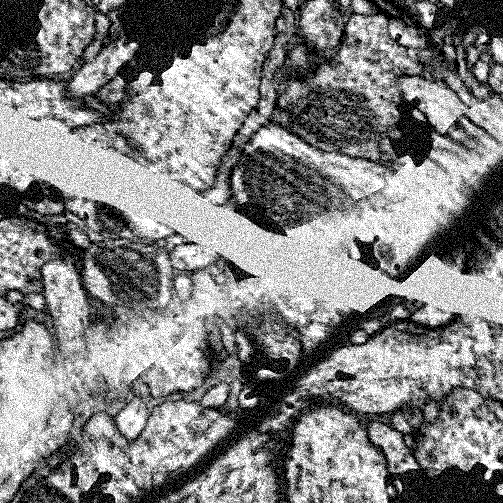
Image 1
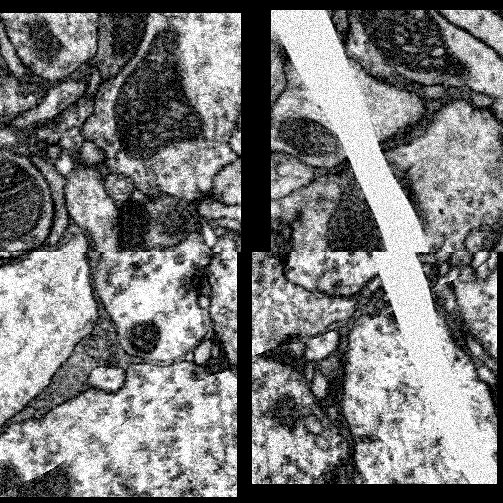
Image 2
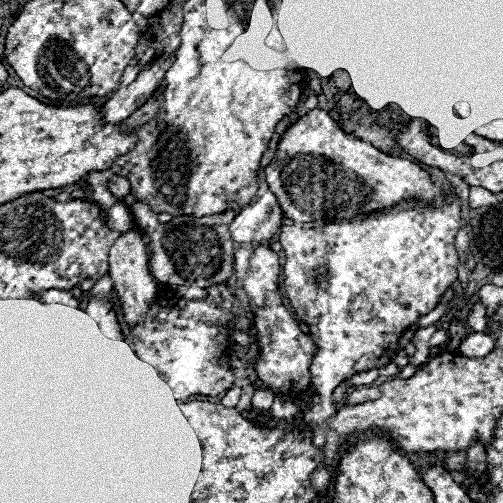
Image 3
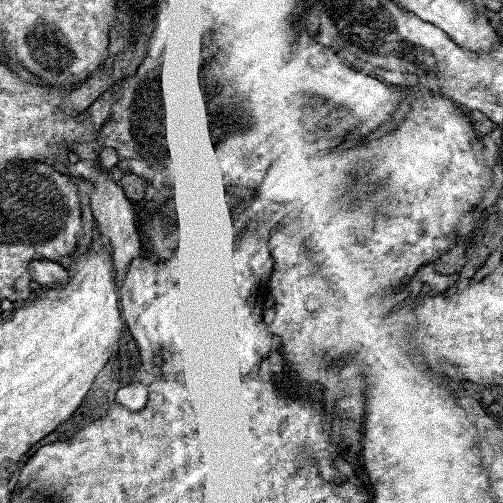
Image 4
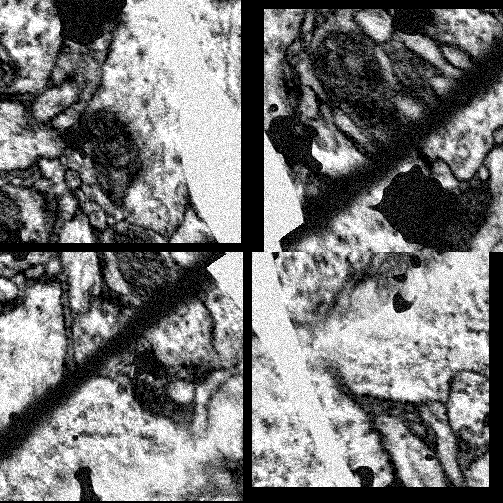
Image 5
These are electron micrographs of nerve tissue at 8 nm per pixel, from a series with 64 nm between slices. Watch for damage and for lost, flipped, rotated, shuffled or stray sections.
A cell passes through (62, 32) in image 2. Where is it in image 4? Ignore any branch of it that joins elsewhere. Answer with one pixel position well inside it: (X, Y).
(56, 15)

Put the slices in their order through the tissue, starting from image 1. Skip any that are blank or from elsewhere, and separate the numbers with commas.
1, 3, 5, 4, 2

